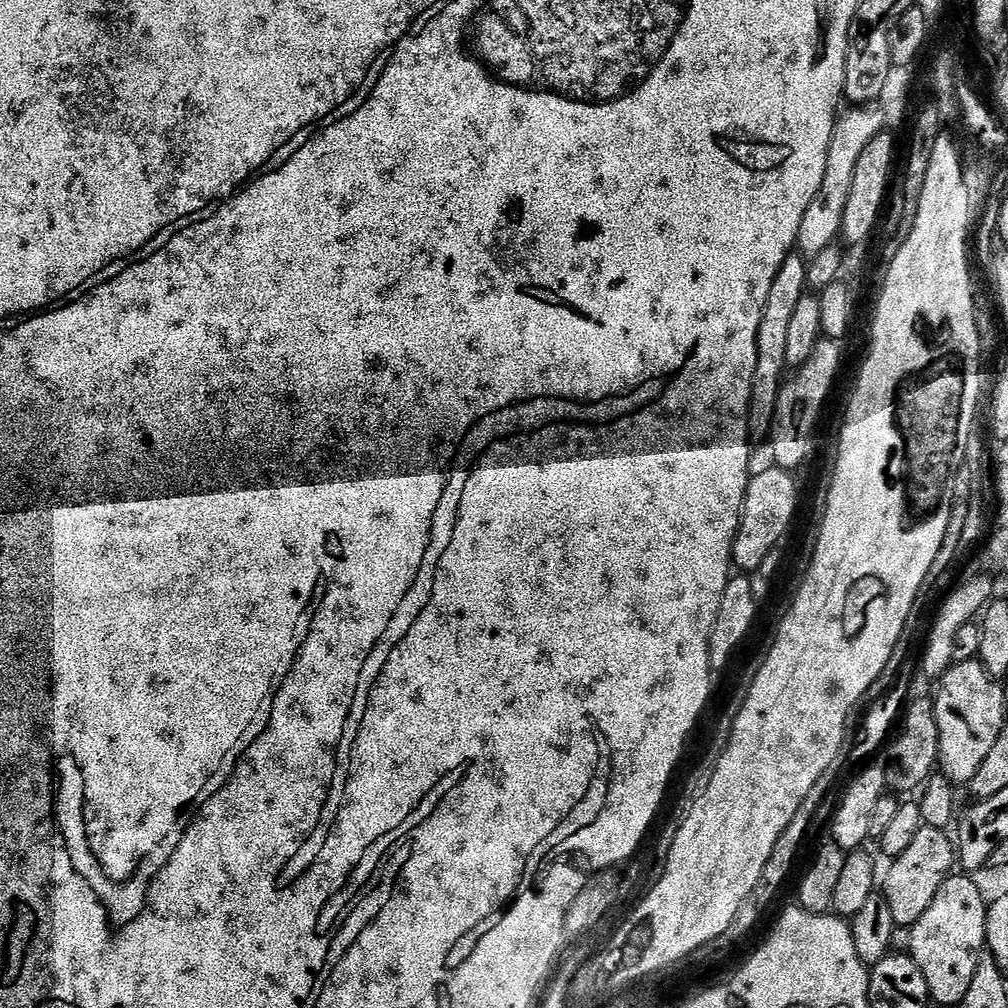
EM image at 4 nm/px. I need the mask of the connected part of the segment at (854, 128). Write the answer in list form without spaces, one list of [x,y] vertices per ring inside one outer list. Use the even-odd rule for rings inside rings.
[[[856,106],[848,110],[852,112],[846,113],[845,116],[843,113],[836,121],[836,127],[832,130],[828,147],[826,174],[822,178],[822,186],[816,197],[810,202],[810,206],[806,206],[806,214],[802,214],[802,222],[796,235],[799,255],[805,258],[814,257],[820,254],[824,248],[833,245],[841,233],[840,222],[859,155],[882,130],[881,113],[876,110],[871,112],[872,110],[868,106]]]

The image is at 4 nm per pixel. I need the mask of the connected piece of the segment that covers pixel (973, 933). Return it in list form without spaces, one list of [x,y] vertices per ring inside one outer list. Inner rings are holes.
[[[952,874],[942,882],[940,889],[934,894],[928,909],[922,914],[922,918],[918,918],[918,922],[911,925],[910,928],[910,932],[912,932],[910,955],[912,961],[918,966],[918,970],[922,972],[922,978],[926,980],[928,994],[933,1005],[936,1003],[958,1006],[962,1002],[962,998],[966,994],[966,990],[969,989],[974,970],[982,955],[982,949],[986,944],[984,935],[986,904],[982,900],[981,895],[978,894],[978,889],[974,886],[971,875],[960,875],[964,876]]]

